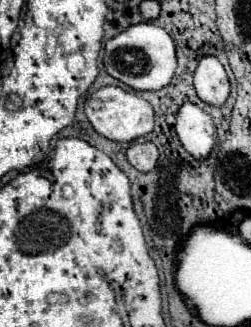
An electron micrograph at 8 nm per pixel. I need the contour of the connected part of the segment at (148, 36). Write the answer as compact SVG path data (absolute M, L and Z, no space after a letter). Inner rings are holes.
M149 22L133 24L121 34L105 42L103 66L107 74L131 86L133 90L161 90L171 82L175 66L177 66L175 44L171 36L157 24L149 24Z

